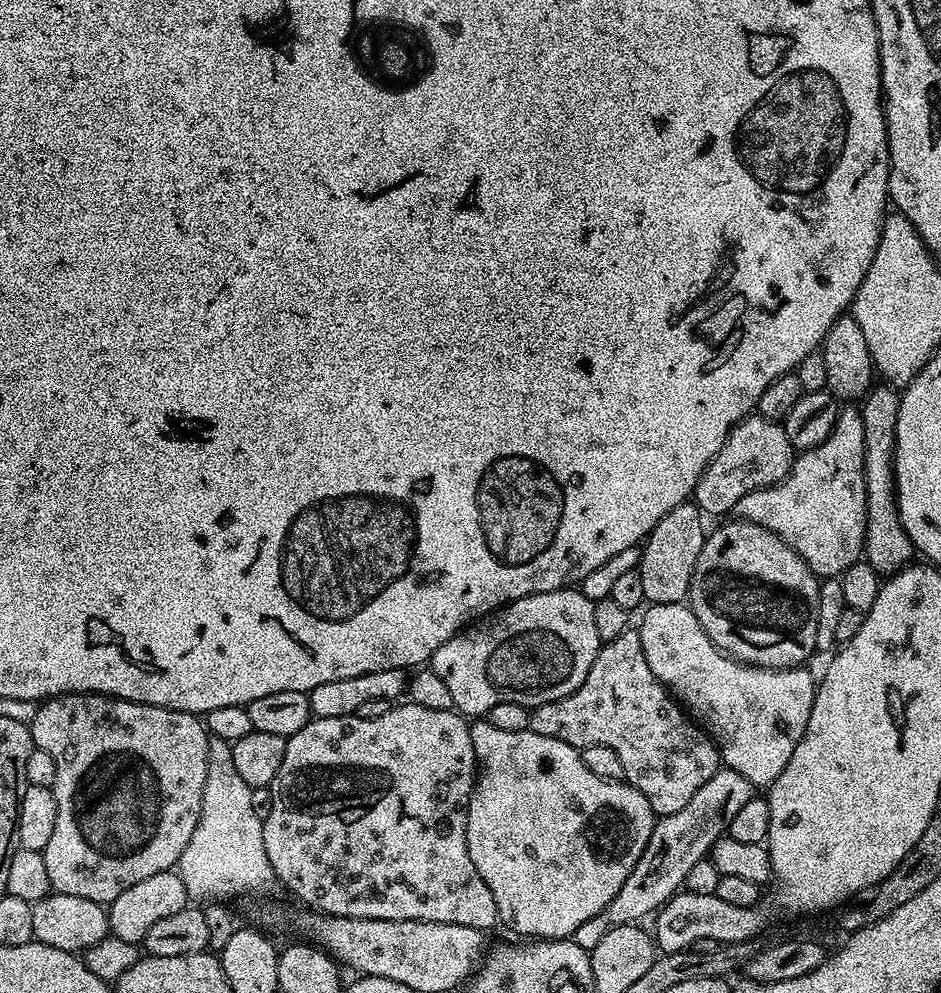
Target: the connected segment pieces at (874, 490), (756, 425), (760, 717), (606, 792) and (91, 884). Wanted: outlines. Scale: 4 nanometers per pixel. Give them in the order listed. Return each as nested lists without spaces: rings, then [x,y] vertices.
[[[880,382],[865,393],[859,407],[863,428],[863,476],[867,492],[867,532],[864,535],[864,556],[866,562],[884,576],[899,572],[914,556],[912,539],[901,526],[900,515],[897,512],[896,477],[893,474],[900,397],[895,387]]]
[[[749,414],[732,425],[732,433],[726,438],[722,450],[714,454],[698,478],[694,503],[705,517],[727,517],[735,509],[738,498],[746,498],[746,494],[754,490],[783,482],[792,469],[793,459],[794,449],[790,438],[786,438],[783,423],[768,420],[759,414]]]
[[[687,603],[648,604],[643,612],[638,631],[642,638],[642,652],[646,654],[650,670],[654,670],[654,678],[658,678],[669,693],[707,729],[718,745],[723,767],[742,774],[742,778],[746,778],[752,786],[767,786],[775,782],[778,774],[786,770],[786,762],[790,762],[790,754],[794,754],[794,746],[798,746],[810,722],[810,710],[814,706],[818,687],[817,677],[812,677],[804,666],[755,668],[753,664],[742,664],[725,656],[714,646],[714,642],[710,642]]]
[[[476,718],[470,724],[470,742],[474,746],[478,771],[472,785],[472,797],[468,803],[466,818],[466,846],[470,854],[470,862],[474,862],[474,870],[478,870],[478,878],[490,886],[490,894],[494,897],[496,915],[501,925],[505,924],[520,938],[537,940],[562,940],[571,937],[582,926],[582,922],[590,922],[590,918],[601,915],[609,902],[622,890],[622,882],[630,878],[630,870],[642,858],[642,850],[646,850],[646,842],[650,842],[652,828],[658,819],[650,802],[638,789],[627,782],[619,780],[603,780],[593,771],[588,770],[581,756],[581,749],[570,746],[558,738],[546,738],[546,734],[534,734],[529,731],[513,732],[498,730],[487,718]]]
[[[69,692],[67,696],[54,696],[39,705],[40,708],[30,719],[32,742],[54,758],[57,777],[51,786],[58,806],[58,818],[54,822],[54,834],[46,842],[43,855],[46,871],[52,883],[52,892],[74,894],[78,898],[90,898],[105,906],[112,903],[122,890],[130,890],[138,882],[153,874],[175,869],[182,858],[182,850],[194,835],[202,810],[202,786],[206,786],[206,762],[208,761],[209,735],[203,719],[191,712],[179,712],[169,708],[159,708],[153,704],[139,704],[133,700],[118,700],[115,696],[101,696],[94,692]]]

